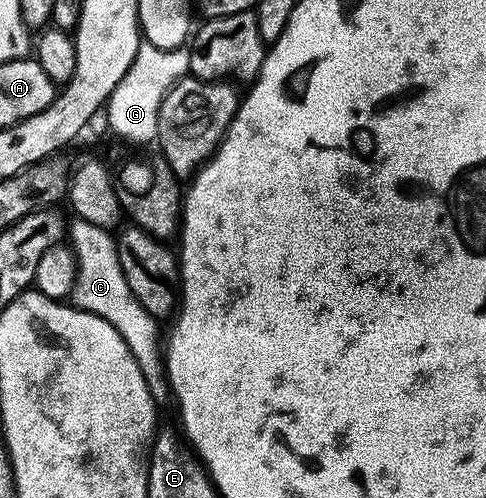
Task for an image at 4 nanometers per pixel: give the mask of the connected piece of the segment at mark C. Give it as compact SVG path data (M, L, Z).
M79 218L73 222L68 229L68 237L74 241L72 249L77 258L73 304L81 311L90 312L108 321L124 337L125 343L136 357L137 364L140 365L141 372L144 373L145 380L148 381L155 403L164 407L166 403L171 402L173 391L163 359L164 351L163 348L162 351L160 349L157 320L136 301L135 295L130 290L127 278L124 277L123 266L120 265L118 244L113 241L113 234Z

